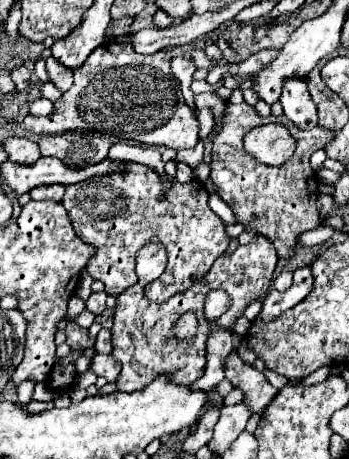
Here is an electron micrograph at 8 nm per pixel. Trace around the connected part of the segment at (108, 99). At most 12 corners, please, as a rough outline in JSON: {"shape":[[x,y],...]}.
{"shape":[[105,41],[37,135],[91,129],[193,149],[171,53]]}

